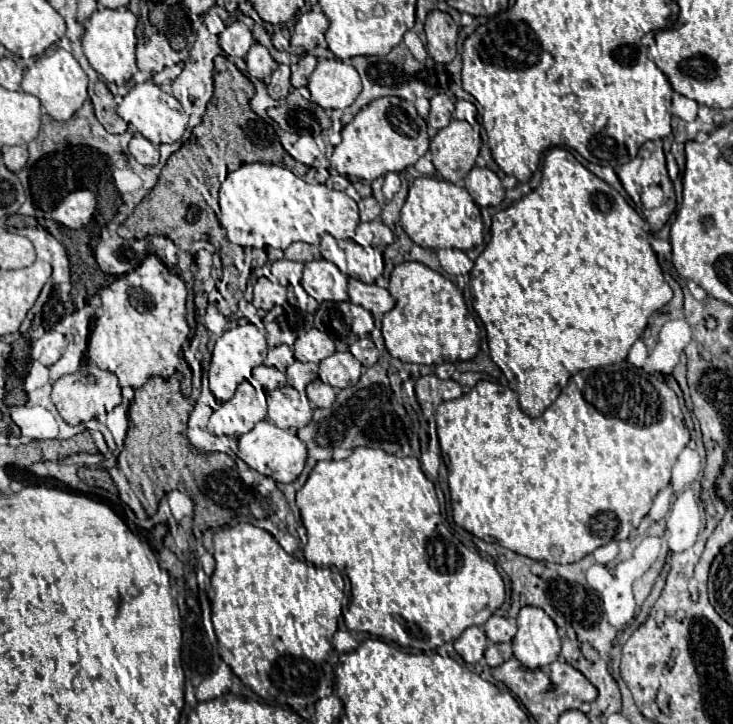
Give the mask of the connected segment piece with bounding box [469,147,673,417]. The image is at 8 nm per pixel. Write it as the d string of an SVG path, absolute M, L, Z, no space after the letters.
M553 147L542 166L542 182L540 188L531 191L529 195L525 195L523 199L519 199L517 203L513 203L511 207L499 211L493 217L493 225L491 225L491 241L486 244L485 249L479 259L475 259L475 265L471 269L471 283L469 289L473 293L473 309L477 311L477 315L481 317L485 331L487 331L487 341L489 341L489 353L495 361L503 361L513 375L517 377L517 393L519 393L519 403L521 409L529 415L529 417L541 417L543 411L557 399L557 395L561 393L561 389L567 385L569 377L589 369L589 367L603 367L603 365L611 365L617 361L623 361L631 349L631 345L641 337L641 333L647 327L649 317L661 309L663 305L667 305L673 297L671 287L667 285L663 271L657 263L655 251L649 245L649 233L647 233L647 223L639 217L639 213L625 201L625 197L615 191L611 185L607 185L603 179L599 179L597 175L593 175L589 169L585 169L571 151L563 149L563 147Z

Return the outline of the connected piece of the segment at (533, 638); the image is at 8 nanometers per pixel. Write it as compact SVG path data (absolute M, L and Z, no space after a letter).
M521 607L517 633L511 641L513 655L529 669L553 663L561 651L561 639L553 619L541 607Z

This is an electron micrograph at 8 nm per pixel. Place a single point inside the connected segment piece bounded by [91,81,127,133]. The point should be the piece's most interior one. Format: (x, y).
(105, 105)

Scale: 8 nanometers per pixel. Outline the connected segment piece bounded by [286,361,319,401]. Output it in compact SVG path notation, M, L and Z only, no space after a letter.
M295 361L293 365L287 367L287 381L291 387L295 387L299 393L301 393L301 399L305 401L308 400L306 395L306 387L313 381L317 379L317 365L315 363L303 363L303 361Z

